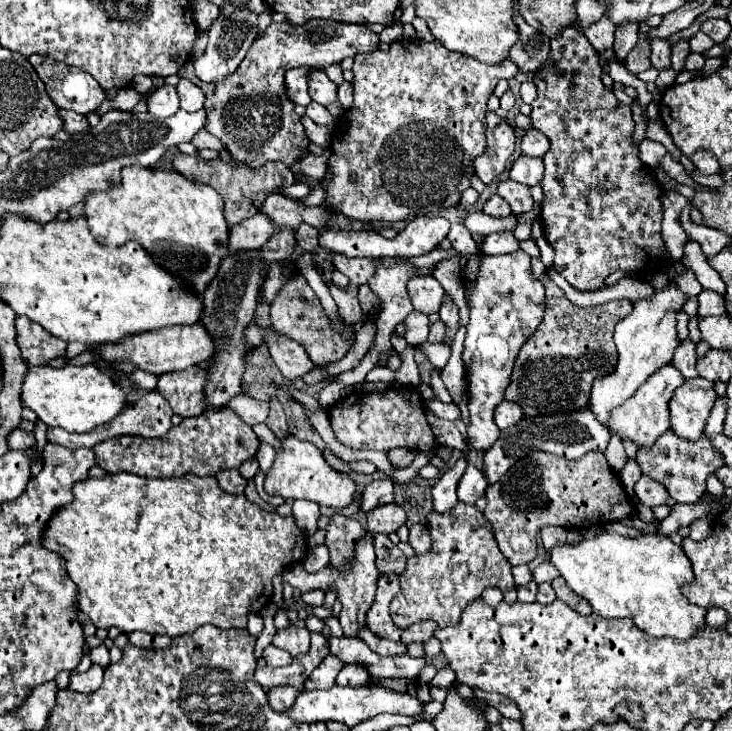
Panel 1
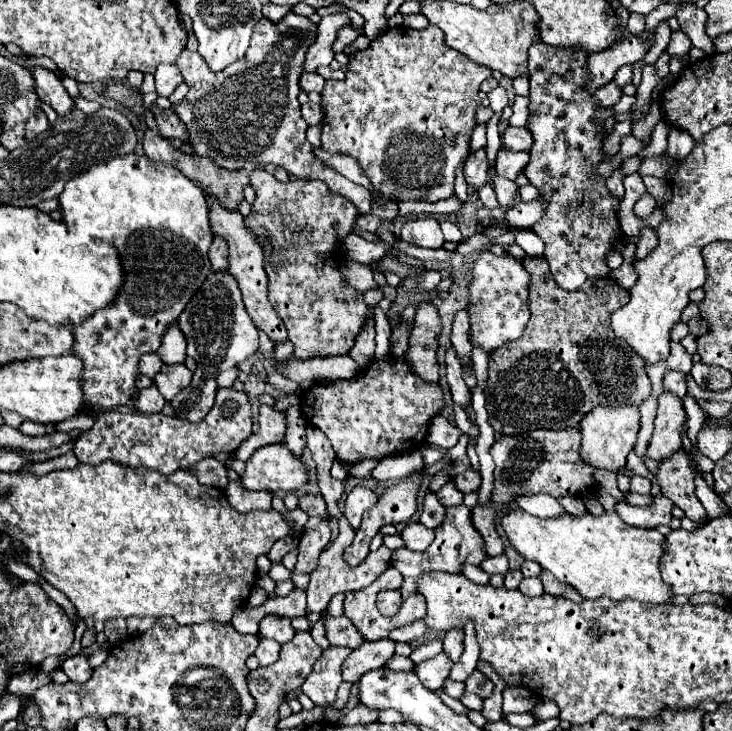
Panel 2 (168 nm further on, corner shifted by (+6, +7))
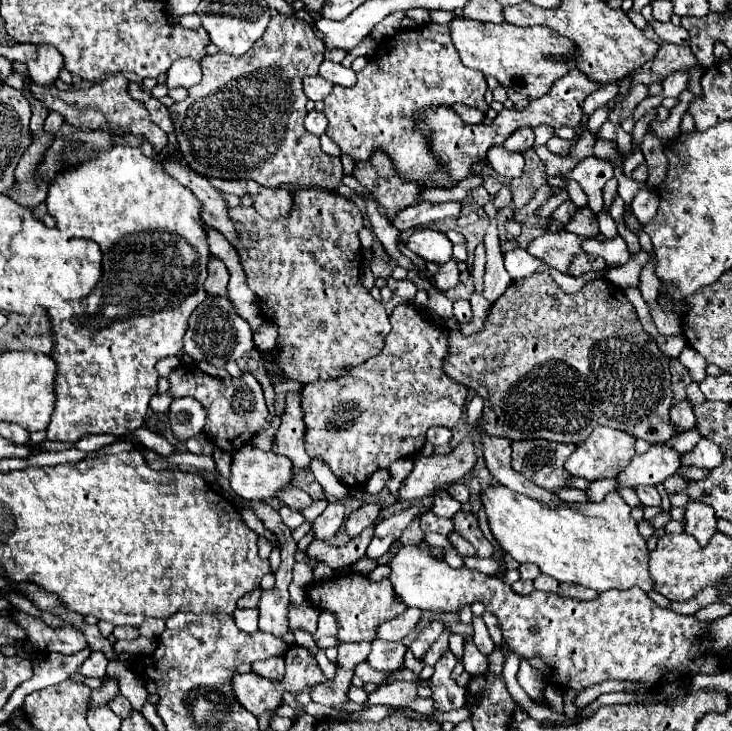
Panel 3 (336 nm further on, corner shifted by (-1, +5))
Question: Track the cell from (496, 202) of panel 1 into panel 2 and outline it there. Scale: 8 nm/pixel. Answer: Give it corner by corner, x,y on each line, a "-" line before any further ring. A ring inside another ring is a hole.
484,184
482,188
478,188
478,198
480,198
480,202
482,202
486,208
498,208
496,194
494,194
494,188
492,188
490,184

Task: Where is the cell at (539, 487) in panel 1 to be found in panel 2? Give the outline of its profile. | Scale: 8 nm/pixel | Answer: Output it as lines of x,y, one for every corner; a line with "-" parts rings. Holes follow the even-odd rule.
578,428
566,430
532,430
518,436
502,436
490,448
494,458
494,488
490,500
486,504
478,504
472,508
474,528
482,534
488,556
504,554
504,542
500,532
496,530
496,520
510,510
518,496
534,496
534,494
550,494
554,498
562,496
578,496
588,498
598,490
594,480
596,466
588,464
580,456
582,434

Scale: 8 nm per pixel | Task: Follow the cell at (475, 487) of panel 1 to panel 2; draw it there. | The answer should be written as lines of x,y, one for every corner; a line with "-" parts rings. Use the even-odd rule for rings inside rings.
452,480
438,492
438,500
442,502
442,506
458,506
464,500
464,494
456,488
456,484
452,484

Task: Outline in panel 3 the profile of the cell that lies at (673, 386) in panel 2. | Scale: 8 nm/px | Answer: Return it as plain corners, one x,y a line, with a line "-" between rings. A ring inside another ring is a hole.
683,400
681,404
677,404
677,406
671,408
671,424
677,426
679,434
683,434
683,432
687,432
687,430
693,428
695,414
693,414
693,410
691,410
691,406
689,406
687,400

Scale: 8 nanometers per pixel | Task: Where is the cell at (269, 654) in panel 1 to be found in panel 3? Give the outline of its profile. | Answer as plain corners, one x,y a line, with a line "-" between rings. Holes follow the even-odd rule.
267,658
267,660
259,660
259,662
253,662
253,672
267,678
267,680
273,680
273,682
281,682
283,680
283,674
285,674
285,666
283,666
283,658

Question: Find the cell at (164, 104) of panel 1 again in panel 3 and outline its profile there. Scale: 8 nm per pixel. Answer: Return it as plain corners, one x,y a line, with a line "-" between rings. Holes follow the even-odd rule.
179,58
169,70
167,70
167,86
169,88
191,88
201,80
201,66
197,60
191,58

